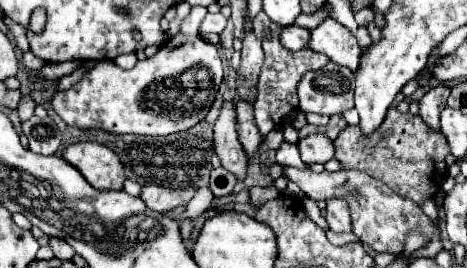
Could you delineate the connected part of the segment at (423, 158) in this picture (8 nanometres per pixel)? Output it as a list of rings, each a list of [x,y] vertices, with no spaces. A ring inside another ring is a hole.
[[[395,106],[389,108],[385,122],[373,134],[361,134],[359,126],[347,126],[333,140],[335,158],[343,168],[355,168],[367,172],[369,176],[387,184],[395,194],[409,198],[417,204],[423,204],[429,198],[435,198],[441,190],[441,184],[447,176],[445,156],[449,154],[447,140],[441,132],[429,130],[421,116],[401,114]]]

